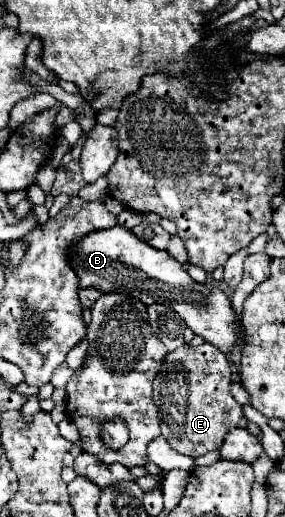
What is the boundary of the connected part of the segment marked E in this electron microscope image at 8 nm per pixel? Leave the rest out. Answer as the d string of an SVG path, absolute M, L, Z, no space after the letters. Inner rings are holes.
M209 343L199 347L183 345L167 353L161 371L153 379L153 401L159 409L161 435L173 451L201 457L221 449L227 431L237 427L243 417L243 407L231 395L231 383L233 371L229 369L229 361Z

